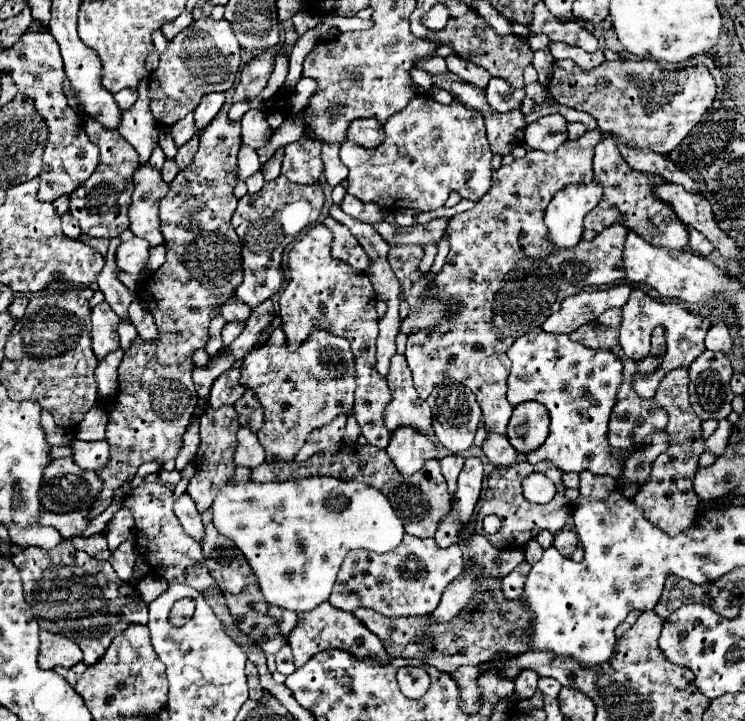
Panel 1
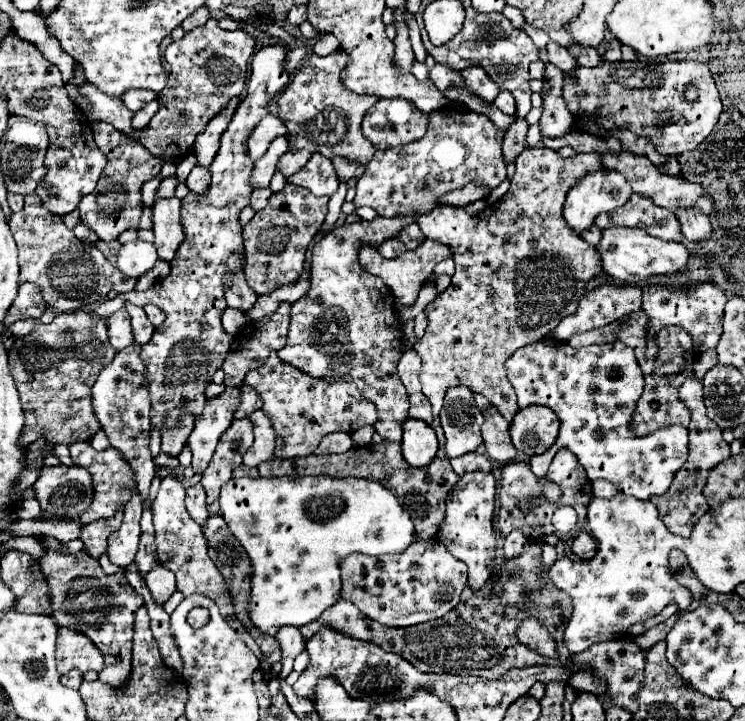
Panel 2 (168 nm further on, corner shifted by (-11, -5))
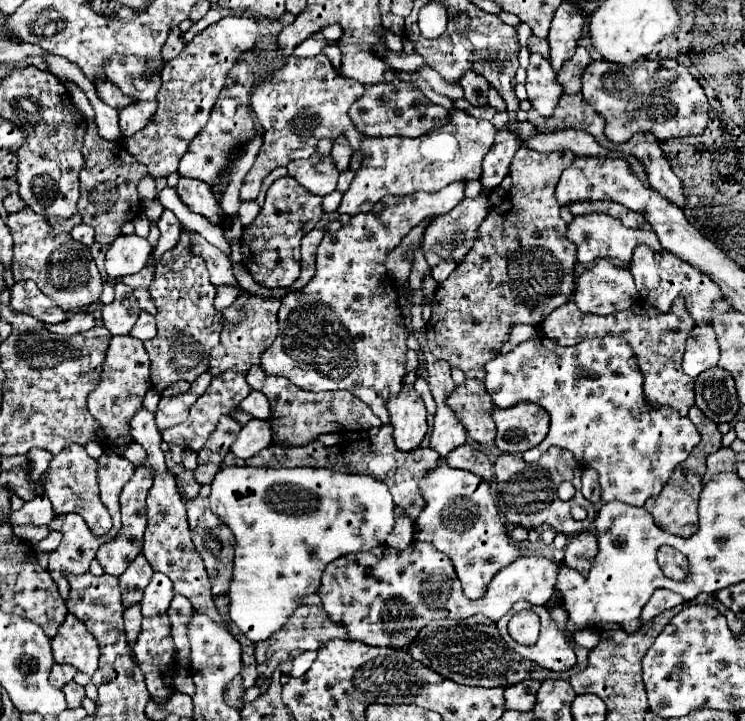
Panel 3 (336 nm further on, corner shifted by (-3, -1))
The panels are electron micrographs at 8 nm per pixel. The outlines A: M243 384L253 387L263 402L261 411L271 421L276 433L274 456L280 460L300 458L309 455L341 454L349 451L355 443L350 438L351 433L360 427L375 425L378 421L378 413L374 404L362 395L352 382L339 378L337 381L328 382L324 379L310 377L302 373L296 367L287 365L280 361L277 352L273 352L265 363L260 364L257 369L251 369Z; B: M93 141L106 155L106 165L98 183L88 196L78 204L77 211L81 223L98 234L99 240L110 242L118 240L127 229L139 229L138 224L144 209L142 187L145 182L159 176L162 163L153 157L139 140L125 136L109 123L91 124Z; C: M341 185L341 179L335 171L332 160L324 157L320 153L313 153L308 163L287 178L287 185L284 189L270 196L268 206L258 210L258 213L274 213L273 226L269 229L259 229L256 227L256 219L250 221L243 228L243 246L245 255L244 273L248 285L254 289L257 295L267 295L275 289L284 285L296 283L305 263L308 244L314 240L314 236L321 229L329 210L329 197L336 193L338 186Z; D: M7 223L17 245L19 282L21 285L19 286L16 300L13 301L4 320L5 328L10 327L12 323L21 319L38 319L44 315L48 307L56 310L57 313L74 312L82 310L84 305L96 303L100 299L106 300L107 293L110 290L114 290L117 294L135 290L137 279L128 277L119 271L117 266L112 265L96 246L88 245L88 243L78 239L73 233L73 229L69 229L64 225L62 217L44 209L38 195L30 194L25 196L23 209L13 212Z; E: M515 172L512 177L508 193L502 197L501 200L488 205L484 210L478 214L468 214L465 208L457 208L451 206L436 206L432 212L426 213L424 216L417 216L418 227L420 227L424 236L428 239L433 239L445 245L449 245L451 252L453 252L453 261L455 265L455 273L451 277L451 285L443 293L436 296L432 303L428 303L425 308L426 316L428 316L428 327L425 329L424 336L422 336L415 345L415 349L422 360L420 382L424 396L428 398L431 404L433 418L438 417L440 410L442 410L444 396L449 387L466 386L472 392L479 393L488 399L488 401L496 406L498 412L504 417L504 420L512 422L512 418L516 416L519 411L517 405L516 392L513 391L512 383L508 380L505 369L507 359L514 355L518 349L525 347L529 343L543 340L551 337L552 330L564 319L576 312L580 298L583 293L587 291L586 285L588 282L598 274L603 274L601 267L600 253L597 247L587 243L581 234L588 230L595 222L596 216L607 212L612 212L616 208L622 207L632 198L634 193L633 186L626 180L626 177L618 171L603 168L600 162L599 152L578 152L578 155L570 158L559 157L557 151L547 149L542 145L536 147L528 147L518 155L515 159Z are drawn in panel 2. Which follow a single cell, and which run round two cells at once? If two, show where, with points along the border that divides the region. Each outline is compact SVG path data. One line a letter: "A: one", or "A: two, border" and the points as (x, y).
A: two, border (350, 433), (337, 431), (326, 434), (315, 447), (314, 453)
B: one
C: two, border (287, 183), (304, 186), (318, 196), (326, 195), (328, 197)
D: two, border (20, 283), (32, 282), (39, 289), (49, 306)
E: two, border (603, 168), (584, 174), (565, 193), (562, 216), (567, 224), (580, 236)

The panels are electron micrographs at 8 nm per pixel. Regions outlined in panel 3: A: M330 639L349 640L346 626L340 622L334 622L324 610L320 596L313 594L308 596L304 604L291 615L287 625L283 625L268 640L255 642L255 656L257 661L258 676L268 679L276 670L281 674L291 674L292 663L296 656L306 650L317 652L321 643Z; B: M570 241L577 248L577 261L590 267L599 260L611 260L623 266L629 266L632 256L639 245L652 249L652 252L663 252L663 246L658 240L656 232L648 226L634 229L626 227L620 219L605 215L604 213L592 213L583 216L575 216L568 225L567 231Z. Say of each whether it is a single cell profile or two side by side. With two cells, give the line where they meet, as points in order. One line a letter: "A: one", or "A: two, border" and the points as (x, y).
A: one
B: one

